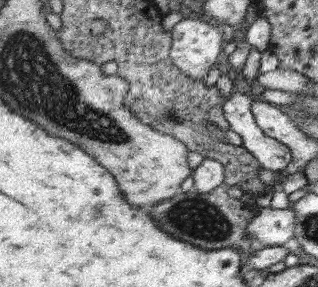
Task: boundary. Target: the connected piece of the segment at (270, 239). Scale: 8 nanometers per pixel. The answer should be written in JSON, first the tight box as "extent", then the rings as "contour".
{"extent":[247,206,297,248],"contour":[[[271,206],[253,208],[255,215],[249,222],[247,232],[255,238],[257,248],[282,246],[294,238],[297,214],[291,208],[286,210],[278,210]]]}

